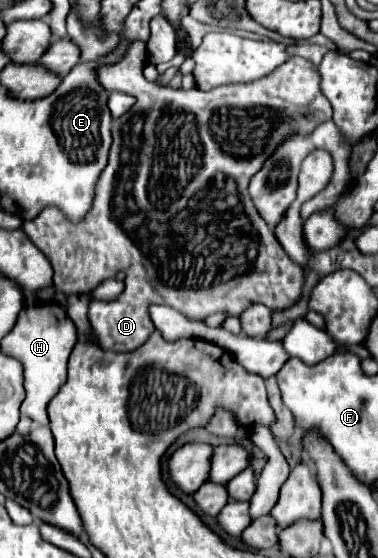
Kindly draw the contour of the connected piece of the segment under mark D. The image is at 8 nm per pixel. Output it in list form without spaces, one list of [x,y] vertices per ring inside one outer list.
[[[133,42],[119,62],[99,64],[95,70],[105,90],[131,94],[137,102],[123,118],[113,120],[109,164],[97,182],[97,196],[85,220],[73,224],[57,208],[47,208],[21,226],[31,242],[49,258],[55,272],[53,284],[65,294],[87,292],[87,288],[95,288],[101,280],[127,270],[135,262],[139,278],[125,278],[125,290],[117,300],[89,304],[89,322],[95,336],[103,350],[113,352],[131,352],[147,342],[153,334],[153,322],[147,316],[153,304],[171,306],[195,320],[215,312],[237,316],[251,302],[261,302],[271,310],[287,308],[299,298],[303,268],[283,252],[273,230],[255,210],[247,196],[247,182],[287,138],[295,134],[307,136],[319,124],[331,120],[331,104],[319,88],[319,70],[305,58],[293,56],[275,72],[255,82],[217,86],[207,92],[199,88],[173,90],[157,86],[143,76],[145,66],[147,46]]]

